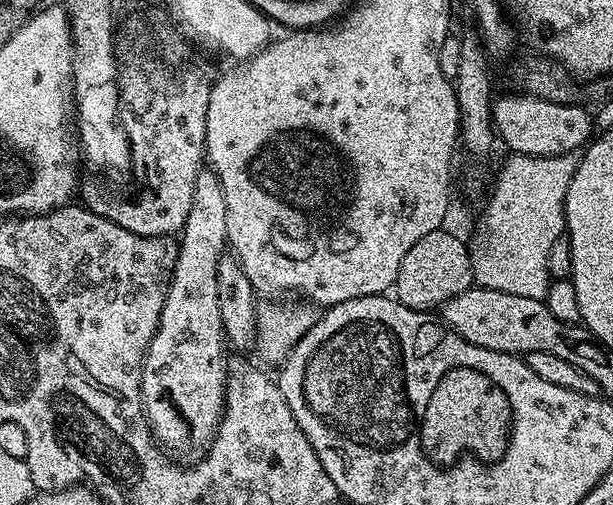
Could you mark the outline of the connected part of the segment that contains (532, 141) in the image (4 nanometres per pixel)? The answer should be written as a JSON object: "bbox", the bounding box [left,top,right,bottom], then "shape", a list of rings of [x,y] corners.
{"bbox":[493,92,593,156],"shape":[[[526,92],[518,93],[507,94],[504,98],[496,97],[493,102],[495,133],[501,139],[502,145],[504,142],[508,146],[508,151],[529,156],[570,154],[578,151],[592,137],[593,118],[586,114],[587,110],[582,105],[553,103],[547,99],[535,98]]]}

